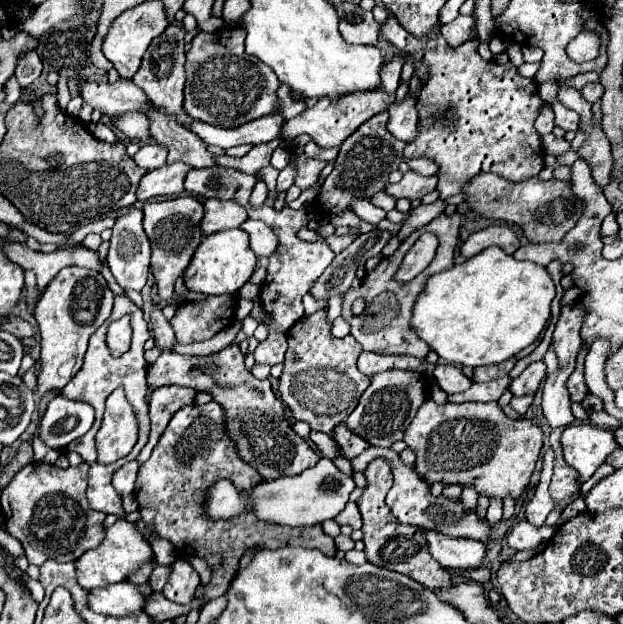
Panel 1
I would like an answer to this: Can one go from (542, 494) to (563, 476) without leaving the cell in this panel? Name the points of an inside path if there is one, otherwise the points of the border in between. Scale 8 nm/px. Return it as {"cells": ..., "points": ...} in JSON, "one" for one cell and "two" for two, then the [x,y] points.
{"cells":"two","points":[[549,515],[550,512],[555,508],[554,501],[551,499],[550,493],[548,492],[550,480],[553,474],[553,450],[551,449]]}

